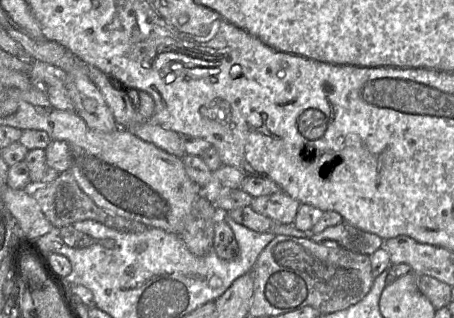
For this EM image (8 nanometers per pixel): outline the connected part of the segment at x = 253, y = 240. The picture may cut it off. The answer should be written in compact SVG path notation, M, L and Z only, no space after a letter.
M227 212L222 213L225 217L225 221L231 227L236 240L240 240L240 264L246 259L247 263L250 261L250 264L254 266L263 249L276 237L276 235L273 233L253 231L246 226L235 222L233 219L226 217Z

